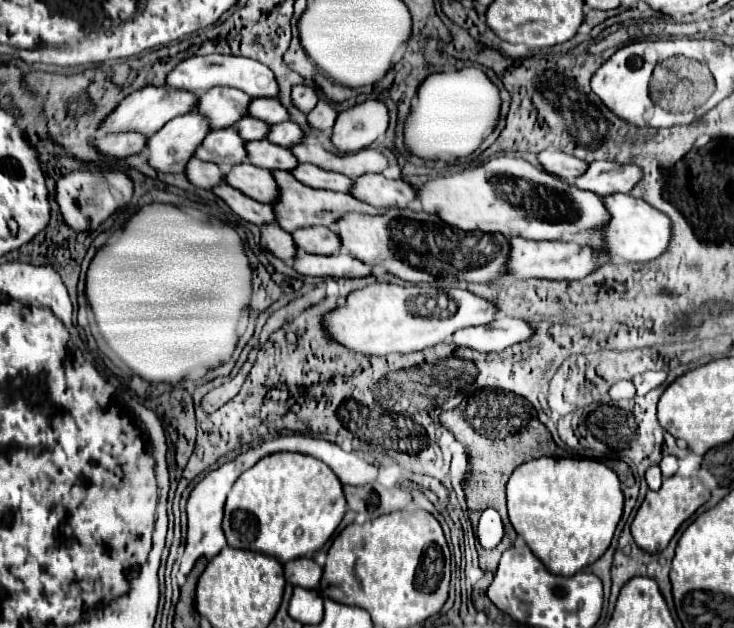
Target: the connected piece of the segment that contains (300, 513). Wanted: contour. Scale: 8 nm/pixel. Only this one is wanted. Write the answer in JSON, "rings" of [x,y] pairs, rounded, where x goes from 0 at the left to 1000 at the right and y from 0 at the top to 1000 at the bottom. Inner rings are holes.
{"rings":[[[373,720],[335,748],[316,774],[305,809],[305,850],[316,873],[368,882],[390,898],[392,892],[425,885],[431,876],[436,876],[466,831],[469,815],[471,793],[466,771],[441,736],[409,720]]]}

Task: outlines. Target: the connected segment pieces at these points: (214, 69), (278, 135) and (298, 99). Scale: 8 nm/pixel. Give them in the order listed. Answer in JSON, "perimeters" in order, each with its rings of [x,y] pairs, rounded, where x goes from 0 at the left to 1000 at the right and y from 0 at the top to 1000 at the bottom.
{"perimeters":[[[[283,86],[283,89],[262,89],[251,99],[245,99],[226,124],[229,140],[256,143],[262,150],[275,150],[275,143],[286,143],[292,137],[311,137],[324,140],[341,156],[379,156],[379,131],[371,118],[371,111],[343,92],[332,89],[311,89],[311,86]]],[[[384,194],[384,197],[371,201],[371,210],[365,213],[365,223],[373,226],[373,229],[379,229],[379,232],[395,236],[395,232],[403,232],[406,226],[414,223],[414,210],[401,194]]],[[[406,134],[398,143],[398,162],[411,175],[411,178],[422,178],[431,166],[433,166],[433,146],[428,137],[422,134]]]]}

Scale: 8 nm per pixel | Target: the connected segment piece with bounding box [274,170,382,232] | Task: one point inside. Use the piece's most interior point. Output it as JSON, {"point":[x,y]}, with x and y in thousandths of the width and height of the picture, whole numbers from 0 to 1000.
{"point":[407,328]}

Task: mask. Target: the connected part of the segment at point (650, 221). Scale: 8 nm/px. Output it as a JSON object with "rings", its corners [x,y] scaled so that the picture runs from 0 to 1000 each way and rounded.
{"rings":[[[834,309],[823,315],[823,325],[831,338],[831,357],[823,360],[823,389],[820,395],[826,414],[853,414],[853,417],[886,417],[905,404],[916,385],[916,354],[910,341],[896,338],[896,331],[883,322],[864,315],[858,309]]]}

